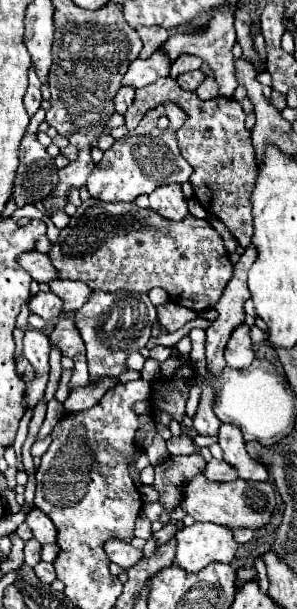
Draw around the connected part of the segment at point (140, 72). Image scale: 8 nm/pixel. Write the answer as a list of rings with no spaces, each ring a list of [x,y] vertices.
[[[164,48],[158,50],[156,54],[152,54],[152,58],[148,58],[148,60],[136,58],[136,60],[130,62],[122,84],[124,86],[134,86],[134,88],[148,86],[148,84],[156,82],[156,78],[168,76],[170,64],[172,62],[168,62],[168,56],[164,54]]]

